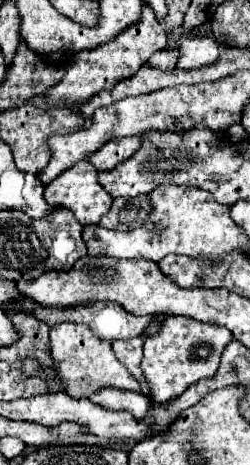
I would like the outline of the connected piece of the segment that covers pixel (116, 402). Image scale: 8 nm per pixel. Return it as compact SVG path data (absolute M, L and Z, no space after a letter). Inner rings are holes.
M100 389L90 397L90 401L102 405L104 409L128 411L134 415L134 419L146 419L150 409L150 397L142 397L140 393L130 393L122 389Z

